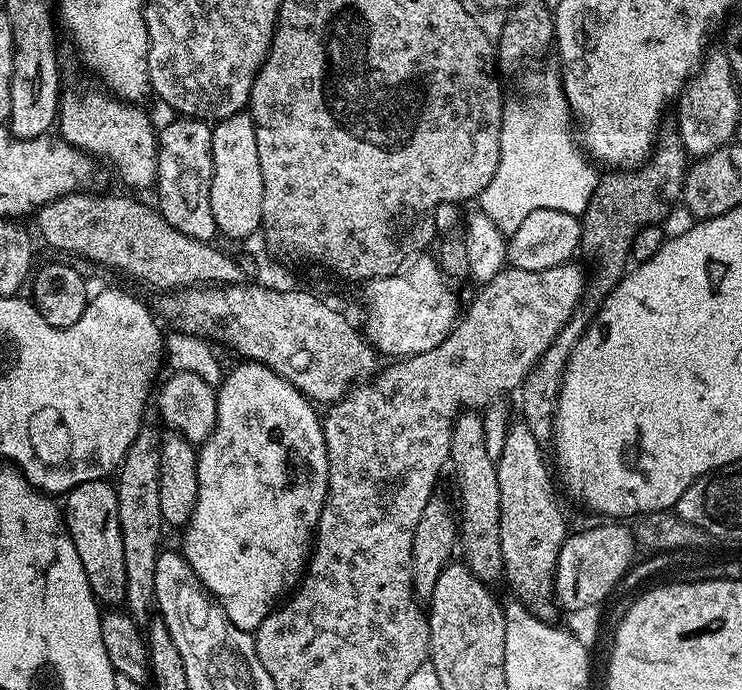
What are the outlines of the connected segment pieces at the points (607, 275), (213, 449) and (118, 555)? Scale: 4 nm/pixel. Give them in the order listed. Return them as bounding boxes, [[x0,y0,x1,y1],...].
[[579,135,690,293],[182,360,328,633],[62,479,126,606]]

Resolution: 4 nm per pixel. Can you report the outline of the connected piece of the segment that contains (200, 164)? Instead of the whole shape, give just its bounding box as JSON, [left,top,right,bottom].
[154,118,217,239]

